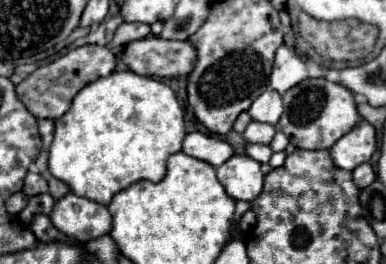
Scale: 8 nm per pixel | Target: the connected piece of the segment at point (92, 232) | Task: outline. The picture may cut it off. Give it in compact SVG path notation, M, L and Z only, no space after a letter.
M75 193L61 197L49 217L63 235L79 241L91 241L111 231L111 215L107 207L85 197L77 197Z

